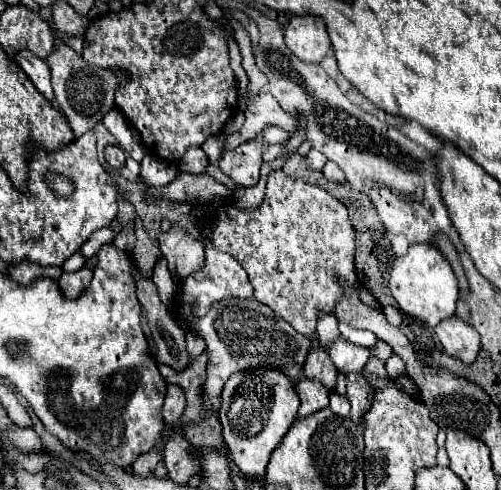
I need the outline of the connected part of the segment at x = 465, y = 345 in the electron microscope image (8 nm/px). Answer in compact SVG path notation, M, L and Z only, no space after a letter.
M452 317L452 319L440 321L434 331L448 355L460 359L466 365L476 361L480 351L480 335L472 331L468 323L464 323L458 317Z

